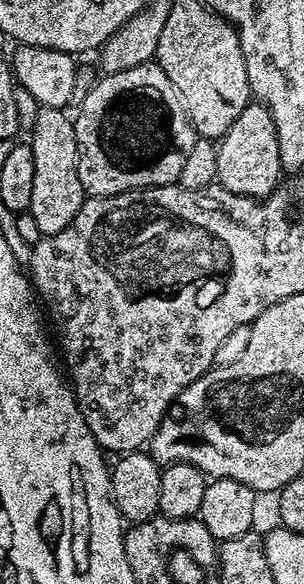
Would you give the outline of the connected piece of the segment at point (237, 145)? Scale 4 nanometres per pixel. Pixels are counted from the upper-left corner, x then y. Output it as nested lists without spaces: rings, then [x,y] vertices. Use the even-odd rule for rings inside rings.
[[[250,102],[242,114],[238,114],[238,122],[230,126],[223,140],[216,149],[218,154],[218,170],[216,178],[219,187],[230,190],[234,194],[263,198],[277,191],[276,184],[282,177],[282,165],[278,154],[278,134],[272,121],[270,110],[259,102]]]

